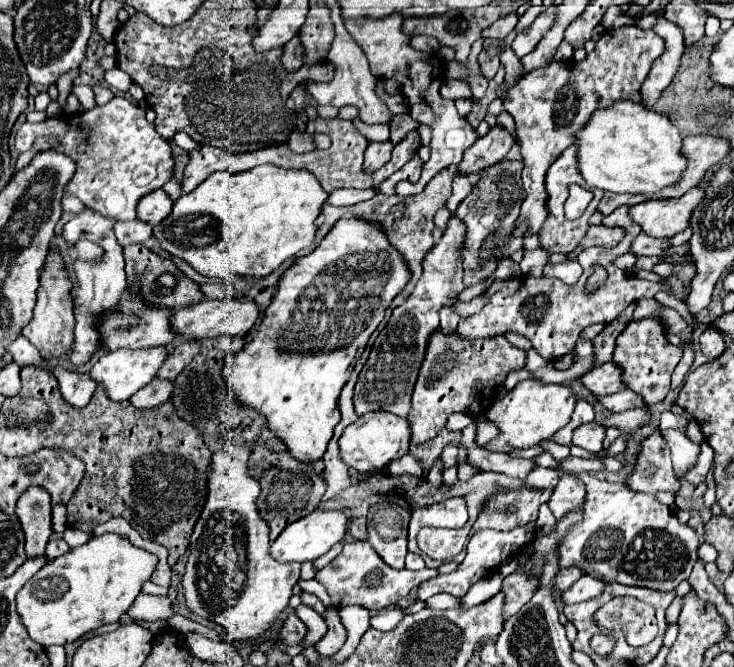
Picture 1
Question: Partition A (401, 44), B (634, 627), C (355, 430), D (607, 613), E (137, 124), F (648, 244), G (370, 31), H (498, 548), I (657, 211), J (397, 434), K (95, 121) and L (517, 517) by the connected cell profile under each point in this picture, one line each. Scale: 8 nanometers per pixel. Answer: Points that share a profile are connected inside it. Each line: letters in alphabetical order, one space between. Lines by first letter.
A G
B D
C J
E K
F
H
I
L

